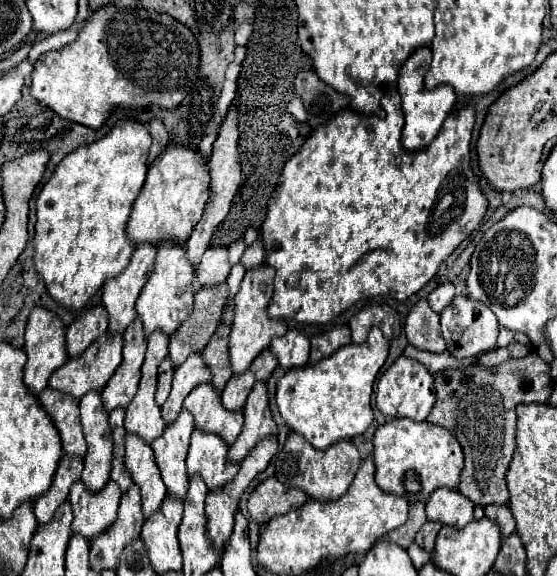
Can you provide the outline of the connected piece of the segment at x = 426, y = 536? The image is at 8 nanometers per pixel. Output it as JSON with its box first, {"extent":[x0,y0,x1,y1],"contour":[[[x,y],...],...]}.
{"extent":[415,521,443,553],"contour":[[[427,521],[419,531],[417,531],[417,537],[415,537],[415,543],[419,543],[419,547],[423,547],[427,553],[433,551],[433,545],[435,545],[435,539],[437,539],[437,533],[443,525],[441,523],[433,523],[433,521]]]}

